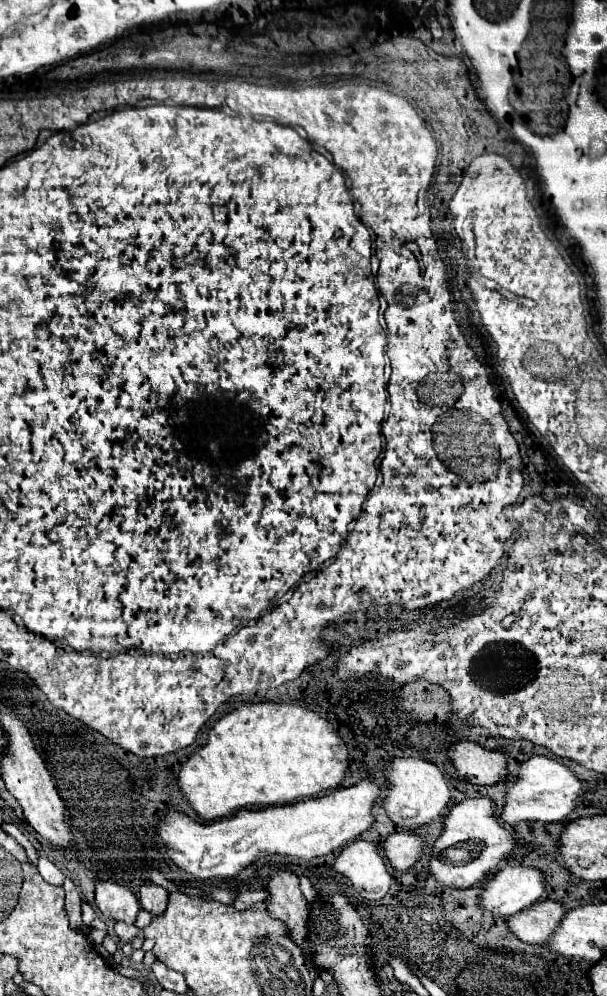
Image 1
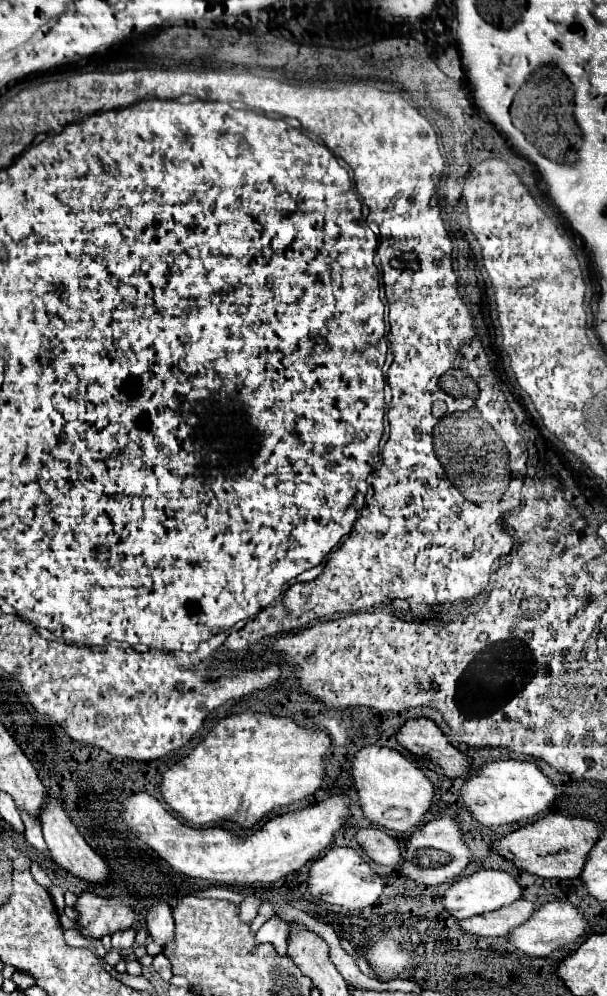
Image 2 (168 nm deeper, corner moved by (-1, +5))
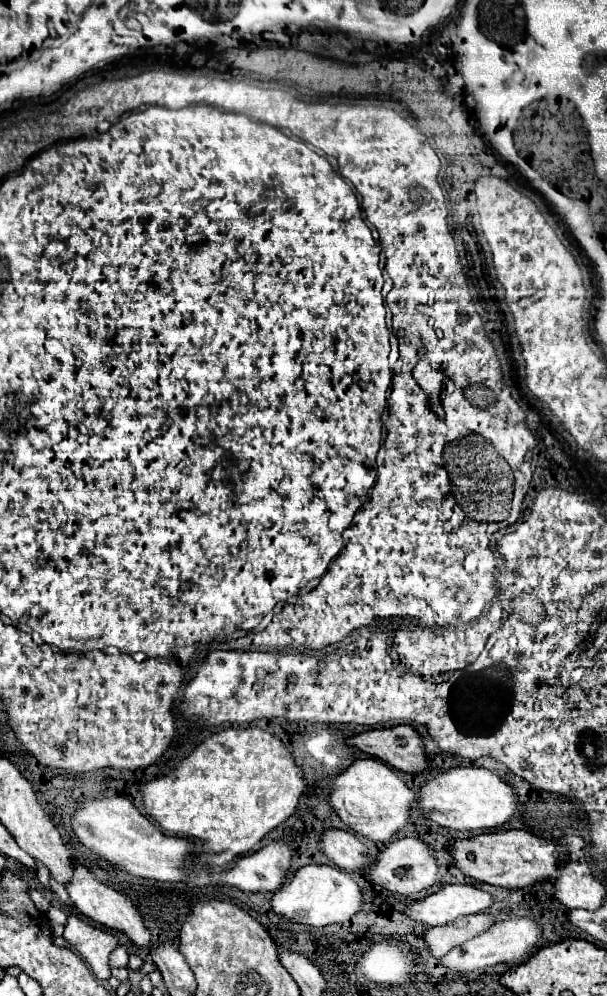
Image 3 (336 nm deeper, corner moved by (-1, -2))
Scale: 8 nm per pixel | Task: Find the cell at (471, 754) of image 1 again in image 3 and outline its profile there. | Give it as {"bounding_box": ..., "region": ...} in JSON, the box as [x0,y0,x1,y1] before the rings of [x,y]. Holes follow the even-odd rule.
{"bounding_box":[348,724,430,774],"region":[[[408,724],[368,730],[352,736],[348,742],[370,756],[384,760],[396,770],[402,770],[408,774],[428,772],[430,758],[424,752],[422,736],[418,734],[416,728]]]}

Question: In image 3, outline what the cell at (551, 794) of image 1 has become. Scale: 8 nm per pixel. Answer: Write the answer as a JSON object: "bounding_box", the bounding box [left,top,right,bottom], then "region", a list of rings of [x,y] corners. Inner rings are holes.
{"bounding_box":[418,768,518,830],"region":[[[452,768],[422,784],[418,806],[426,810],[426,816],[444,828],[454,830],[498,830],[518,814],[516,788],[488,768]]]}

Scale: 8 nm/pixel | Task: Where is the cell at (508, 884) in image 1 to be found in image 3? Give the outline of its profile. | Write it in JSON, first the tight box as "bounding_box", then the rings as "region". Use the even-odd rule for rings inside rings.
{"bounding_box":[404,884,494,926],"region":[[[448,884],[436,894],[408,906],[404,912],[426,926],[440,926],[456,920],[458,916],[470,916],[486,912],[494,904],[494,898],[472,884]]]}

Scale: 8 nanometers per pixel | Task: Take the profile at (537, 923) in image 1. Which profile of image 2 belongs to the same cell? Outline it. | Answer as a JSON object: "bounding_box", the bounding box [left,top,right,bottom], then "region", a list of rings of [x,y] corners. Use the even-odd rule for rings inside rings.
{"bounding_box":[458,899,536,937],"region":[[[518,899],[510,905],[504,905],[502,909],[490,911],[490,913],[482,913],[478,917],[470,917],[470,919],[462,919],[458,921],[462,933],[466,935],[478,935],[478,937],[504,937],[506,929],[514,929],[514,925],[518,925],[518,921],[526,921],[526,917],[530,917],[530,913],[536,907],[526,901],[526,899]]]}

